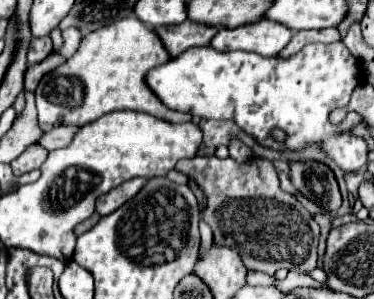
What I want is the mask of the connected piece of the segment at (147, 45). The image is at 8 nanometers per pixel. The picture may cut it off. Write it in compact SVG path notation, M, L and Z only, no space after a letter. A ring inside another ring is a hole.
M135 16L87 34L81 40L79 50L71 58L67 58L63 66L45 74L35 90L41 130L49 132L63 124L85 126L113 110L139 110L165 118L169 122L189 122L189 114L167 108L145 82L149 70L167 64L169 60L171 54L167 54L161 38L157 38L157 32L147 28ZM77 90L81 90L83 94L79 104Z

